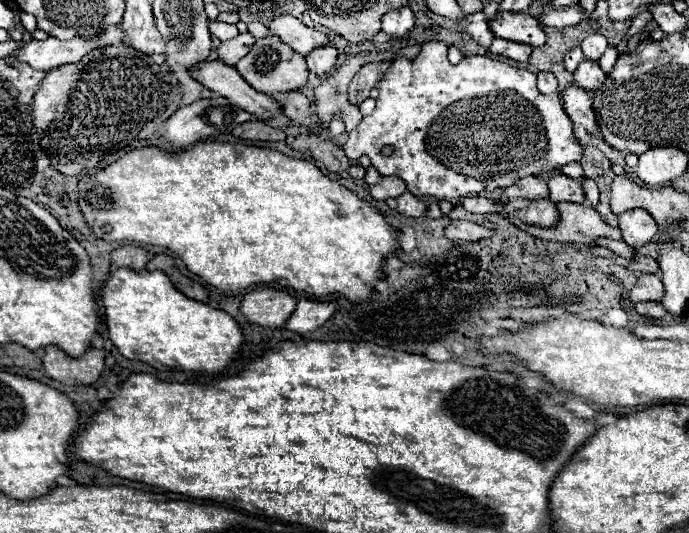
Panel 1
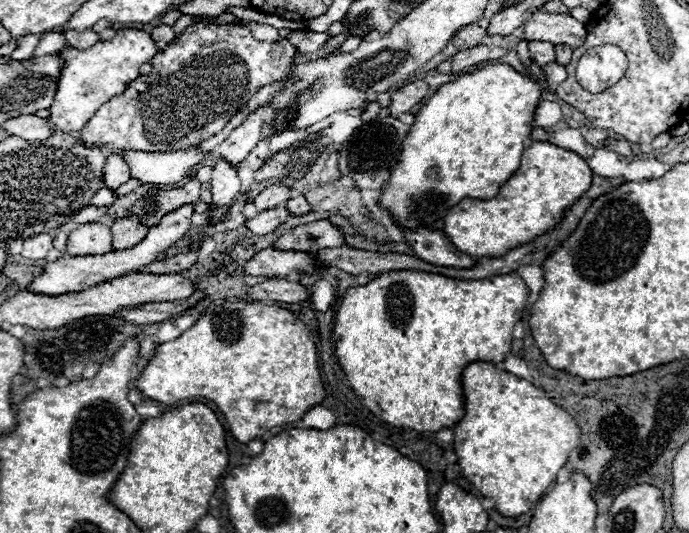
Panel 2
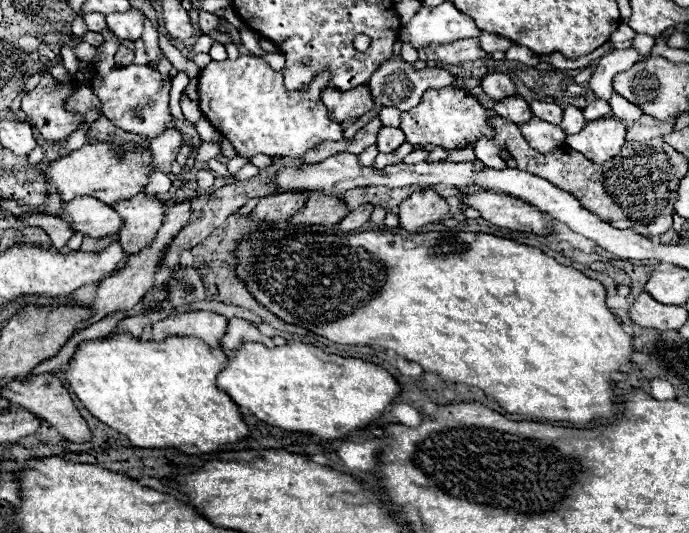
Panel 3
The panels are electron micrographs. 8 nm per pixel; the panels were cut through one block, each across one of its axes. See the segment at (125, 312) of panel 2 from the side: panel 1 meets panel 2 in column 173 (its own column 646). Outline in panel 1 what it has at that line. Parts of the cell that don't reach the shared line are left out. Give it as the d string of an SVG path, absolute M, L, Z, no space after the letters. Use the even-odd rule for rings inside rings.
M638 302L634 304L636 312L646 316L646 318L666 318L666 312L664 312L664 306L660 302Z

